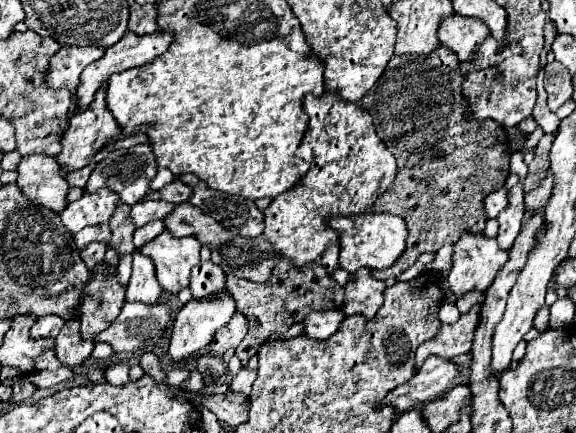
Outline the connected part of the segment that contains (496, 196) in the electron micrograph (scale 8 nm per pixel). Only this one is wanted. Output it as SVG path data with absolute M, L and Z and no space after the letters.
M500 188L500 190L496 190L496 192L492 192L492 194L486 196L484 210L486 210L488 218L496 218L498 212L506 208L506 196L508 196L508 192L504 188Z

